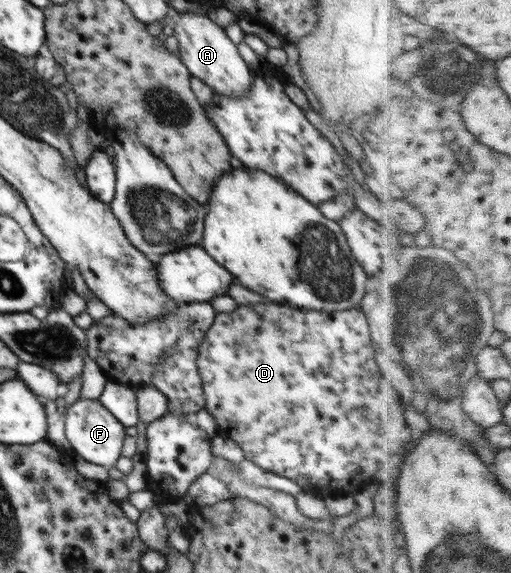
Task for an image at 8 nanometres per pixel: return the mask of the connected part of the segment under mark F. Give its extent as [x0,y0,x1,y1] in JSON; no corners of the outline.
[64,399,126,467]

